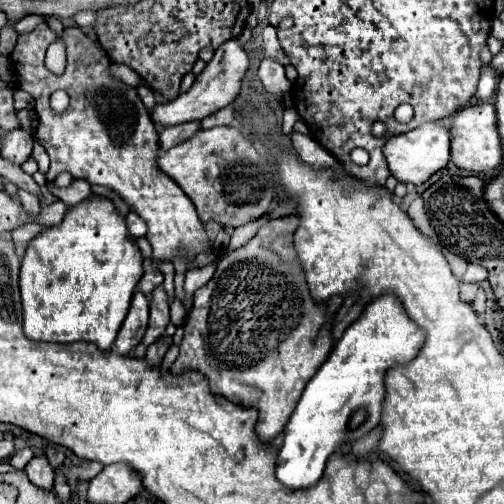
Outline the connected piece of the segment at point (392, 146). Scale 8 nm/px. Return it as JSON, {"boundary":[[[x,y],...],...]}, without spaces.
{"boundary":[[[438,122],[422,124],[416,130],[410,130],[406,134],[398,134],[394,138],[388,138],[384,144],[384,156],[390,168],[390,174],[404,184],[420,186],[424,184],[434,172],[446,168],[450,160],[450,132],[446,126]]]}

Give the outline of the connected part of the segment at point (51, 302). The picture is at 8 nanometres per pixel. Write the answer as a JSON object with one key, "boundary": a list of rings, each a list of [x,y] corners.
{"boundary":[[[94,194],[88,200],[68,208],[58,226],[44,228],[34,240],[30,240],[22,258],[20,292],[24,334],[30,340],[52,340],[58,344],[84,340],[94,342],[100,350],[110,350],[130,308],[132,294],[144,274],[142,262],[144,258],[136,246],[136,238],[128,234],[126,218],[118,214],[112,200]]]}

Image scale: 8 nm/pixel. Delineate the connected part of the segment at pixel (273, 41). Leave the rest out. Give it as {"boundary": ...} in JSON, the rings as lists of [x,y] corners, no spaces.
{"boundary":[[[266,26],[264,32],[262,32],[262,36],[264,36],[266,56],[268,56],[268,58],[274,58],[274,60],[276,60],[278,64],[282,64],[282,66],[288,66],[290,60],[288,60],[288,56],[282,52],[282,46],[280,46],[280,42],[278,42],[278,38],[276,38],[276,30],[274,30],[272,26]]]}

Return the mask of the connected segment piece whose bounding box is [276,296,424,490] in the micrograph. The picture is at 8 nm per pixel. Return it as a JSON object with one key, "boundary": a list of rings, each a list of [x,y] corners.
{"boundary":[[[378,296],[334,344],[326,362],[304,388],[304,394],[286,424],[284,446],[278,452],[276,476],[288,488],[314,486],[326,460],[342,442],[354,442],[380,424],[384,406],[384,372],[392,364],[408,364],[424,344],[424,330],[412,324],[396,296]]]}

